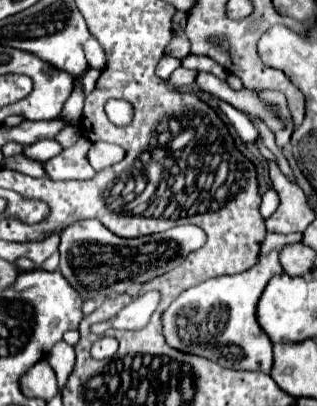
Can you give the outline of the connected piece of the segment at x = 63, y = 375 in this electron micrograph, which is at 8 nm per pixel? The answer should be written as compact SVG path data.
M59 341L49 351L47 361L55 372L59 389L62 389L73 370L73 365L75 365L76 355L73 353L73 347L67 345L65 341Z

